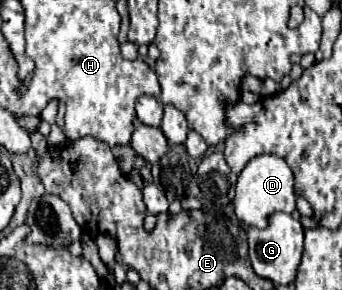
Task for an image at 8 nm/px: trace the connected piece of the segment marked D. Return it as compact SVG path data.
M257 155L251 159L245 169L239 173L239 181L235 185L233 197L235 215L241 223L251 227L267 227L267 219L275 211L291 213L295 211L295 193L293 193L293 173L289 165L277 155Z

